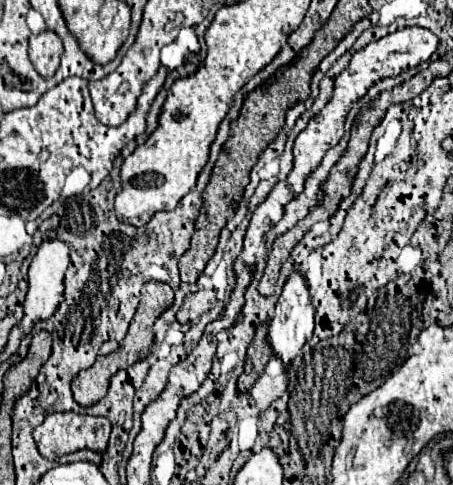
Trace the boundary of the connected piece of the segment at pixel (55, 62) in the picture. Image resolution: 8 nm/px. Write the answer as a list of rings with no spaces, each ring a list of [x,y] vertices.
[[[44,30],[40,34],[30,36],[30,60],[40,76],[50,78],[60,66],[60,56],[64,52],[62,40],[52,30]]]

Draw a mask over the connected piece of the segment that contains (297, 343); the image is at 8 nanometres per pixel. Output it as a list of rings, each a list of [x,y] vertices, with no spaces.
[[[294,270],[282,288],[282,294],[276,302],[276,314],[274,314],[270,328],[268,328],[268,336],[270,336],[270,344],[272,344],[274,354],[280,356],[284,364],[290,364],[292,358],[300,352],[300,348],[306,344],[306,340],[312,336],[312,330],[314,330],[312,296],[310,296],[306,278],[298,270]]]

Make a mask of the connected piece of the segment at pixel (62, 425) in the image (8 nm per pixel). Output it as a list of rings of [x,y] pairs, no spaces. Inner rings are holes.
[[[54,412],[48,414],[46,420],[34,430],[34,440],[36,446],[46,460],[56,460],[64,454],[90,448],[96,452],[104,452],[110,436],[110,420],[104,416],[88,416],[88,414],[78,414],[78,412]]]

